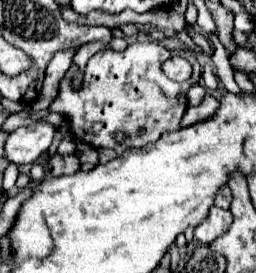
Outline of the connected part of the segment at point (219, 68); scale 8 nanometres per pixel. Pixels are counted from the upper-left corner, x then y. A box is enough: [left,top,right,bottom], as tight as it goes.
[209,34,240,94]

